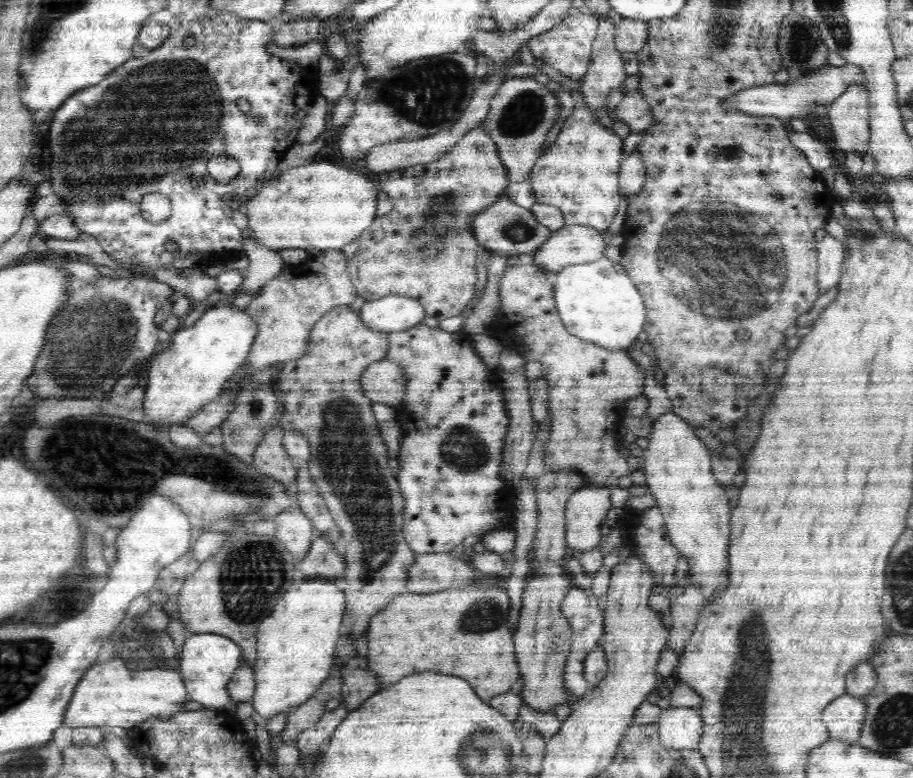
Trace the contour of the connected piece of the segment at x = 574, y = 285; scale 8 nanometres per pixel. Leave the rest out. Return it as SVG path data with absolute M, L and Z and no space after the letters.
M605 255L594 262L568 265L560 272L553 274L554 301L562 323L568 332L582 340L593 342L610 350L628 350L632 343L636 342L638 334L646 325L646 308L644 299L638 291L638 287L626 272L626 269L618 262L612 262Z

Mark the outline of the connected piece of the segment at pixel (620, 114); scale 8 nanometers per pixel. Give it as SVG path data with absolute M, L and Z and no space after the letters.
M636 90L627 92L614 110L616 121L628 125L630 133L640 133L656 124L644 95Z

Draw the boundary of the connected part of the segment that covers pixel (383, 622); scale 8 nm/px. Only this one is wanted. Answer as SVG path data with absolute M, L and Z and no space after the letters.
M490 578L484 584L468 586L468 588L448 588L436 593L396 595L385 607L377 612L367 626L368 655L366 669L376 673L382 688L398 682L400 678L420 672L432 670L442 674L454 674L466 678L478 697L487 703L493 696L510 691L512 685L520 678L513 631L508 625L510 614L510 598L505 586L496 586L497 581Z

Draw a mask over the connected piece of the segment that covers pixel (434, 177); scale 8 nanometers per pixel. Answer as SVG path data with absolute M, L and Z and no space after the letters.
M479 126L478 128L469 130L456 143L456 146L453 146L446 154L435 161L378 173L374 178L378 184L378 188L382 188L391 199L393 208L388 214L378 215L374 219L374 222L356 239L359 247L352 258L347 260L347 271L354 288L357 290L357 294L365 298L366 301L373 301L389 294L401 294L418 299L422 307L424 307L426 317L436 317L440 321L451 317L458 317L464 312L466 305L474 298L474 290L476 290L476 252L478 252L479 244L472 230L472 220L476 214L496 202L497 198L504 194L511 184L508 181L506 167L500 161L496 143L492 140L488 131L482 126Z

